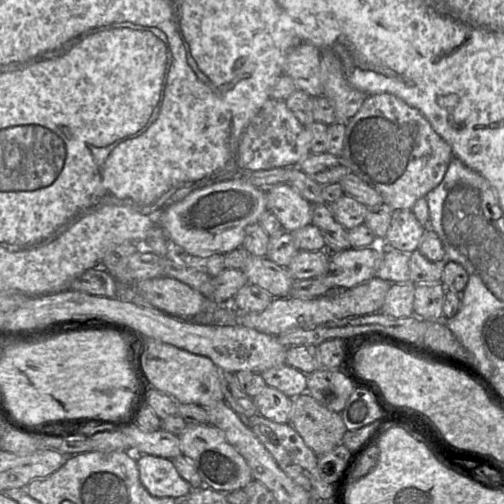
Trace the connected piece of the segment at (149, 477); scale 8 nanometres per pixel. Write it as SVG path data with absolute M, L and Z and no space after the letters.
M136 455L140 481L152 496L182 499L191 492L190 484L179 475L171 459Z

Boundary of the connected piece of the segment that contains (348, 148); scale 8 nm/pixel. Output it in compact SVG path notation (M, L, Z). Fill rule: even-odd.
M380 93L368 95L359 111L346 122L342 157L351 172L374 188L393 210L411 209L415 202L443 180L454 157L450 145L433 129L427 118L401 98Z

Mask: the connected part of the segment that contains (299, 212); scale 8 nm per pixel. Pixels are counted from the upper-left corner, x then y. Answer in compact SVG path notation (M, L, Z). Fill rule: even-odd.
M289 183L265 190L266 208L281 222L284 230L293 232L312 223L313 205Z

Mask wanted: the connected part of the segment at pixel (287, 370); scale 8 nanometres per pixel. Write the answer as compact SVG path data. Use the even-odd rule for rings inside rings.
M286 363L265 370L261 376L266 385L278 389L290 398L307 391L307 374Z

